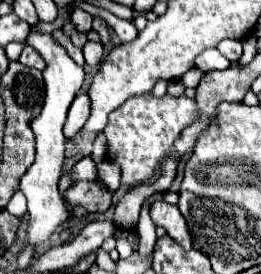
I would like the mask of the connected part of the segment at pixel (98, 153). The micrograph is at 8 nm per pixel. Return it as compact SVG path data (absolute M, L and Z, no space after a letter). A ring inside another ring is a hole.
M100 133L96 136L93 142L93 150L91 157L96 164L103 161L106 158L107 154L107 142L106 137L103 133Z

